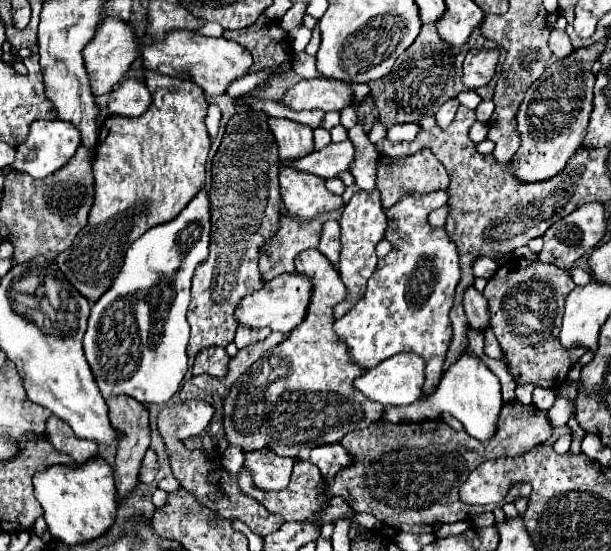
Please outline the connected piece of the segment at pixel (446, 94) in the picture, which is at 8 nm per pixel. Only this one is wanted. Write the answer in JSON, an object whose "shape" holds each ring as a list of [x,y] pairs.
{"shape":[[[425,23],[415,43],[395,61],[395,71],[375,83],[369,83],[371,97],[379,109],[379,121],[385,127],[391,123],[421,123],[425,115],[435,115],[445,101],[465,91],[465,85],[461,83],[461,65],[469,49],[469,43],[465,47],[451,47],[449,43],[443,43],[435,25]]]}

